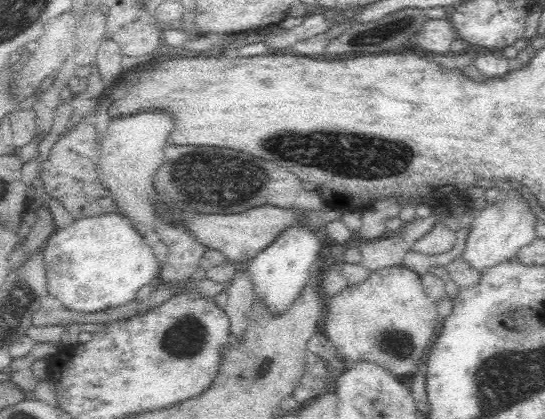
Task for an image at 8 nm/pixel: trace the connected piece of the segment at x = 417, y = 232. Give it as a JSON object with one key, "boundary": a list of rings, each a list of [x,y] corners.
{"boundary":[[[433,215],[427,219],[416,218],[415,221],[404,223],[401,229],[387,238],[369,240],[367,243],[358,243],[361,249],[360,264],[370,272],[386,267],[401,266],[401,261],[414,243],[429,233],[435,222]]]}

